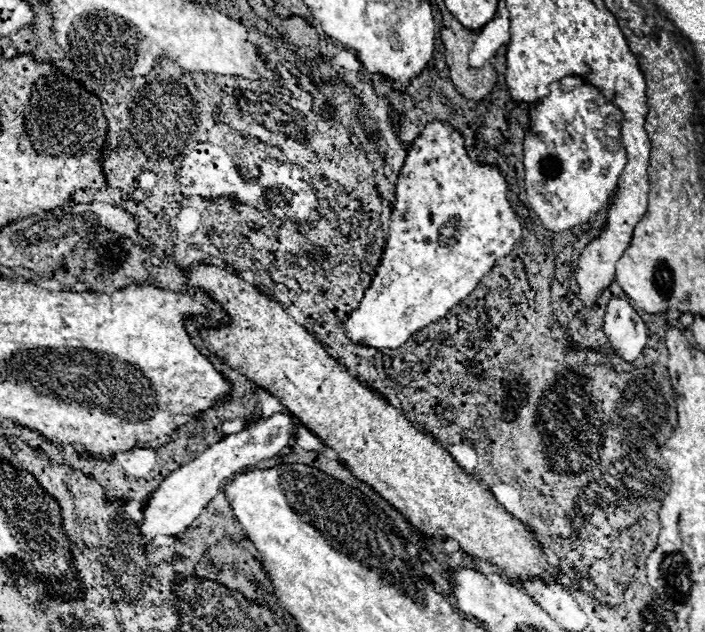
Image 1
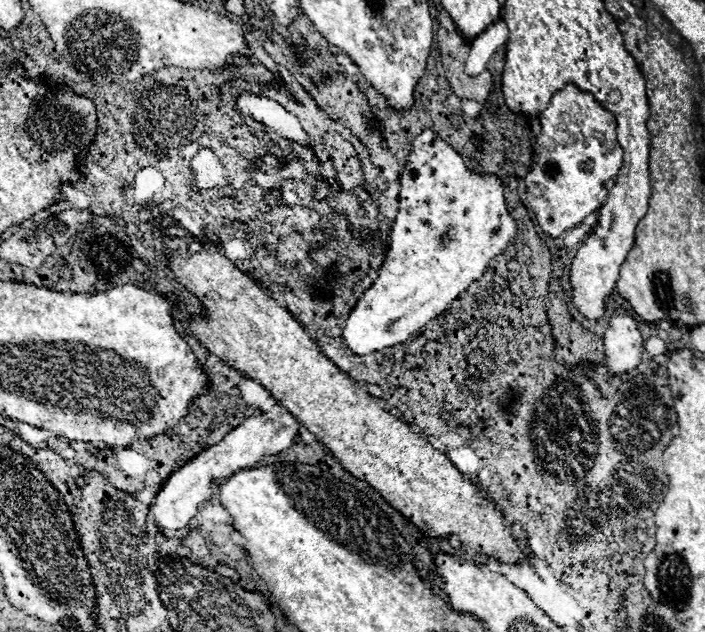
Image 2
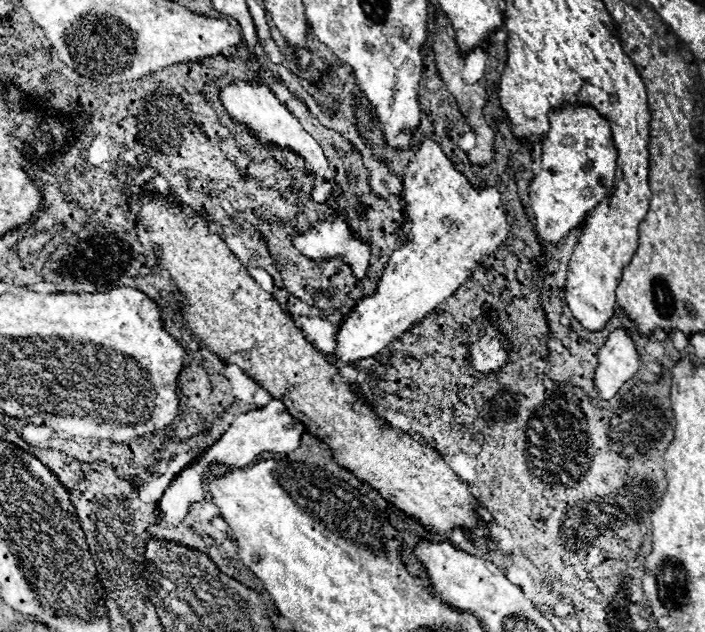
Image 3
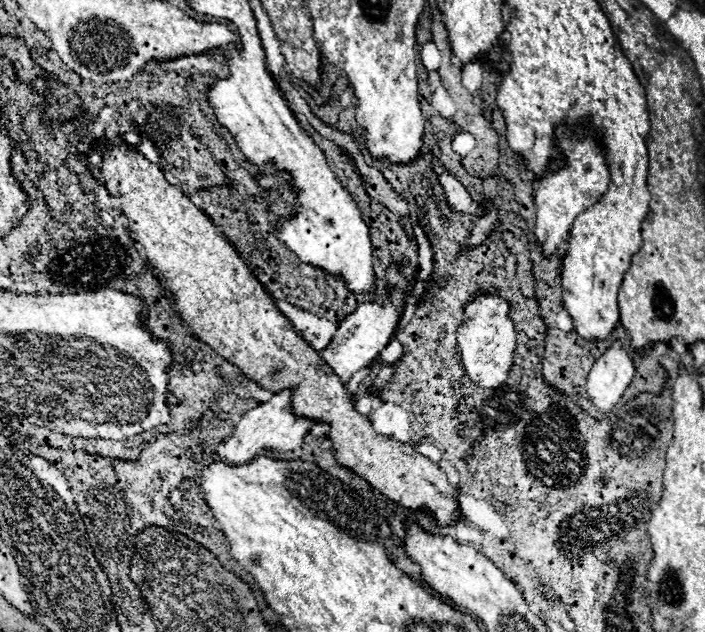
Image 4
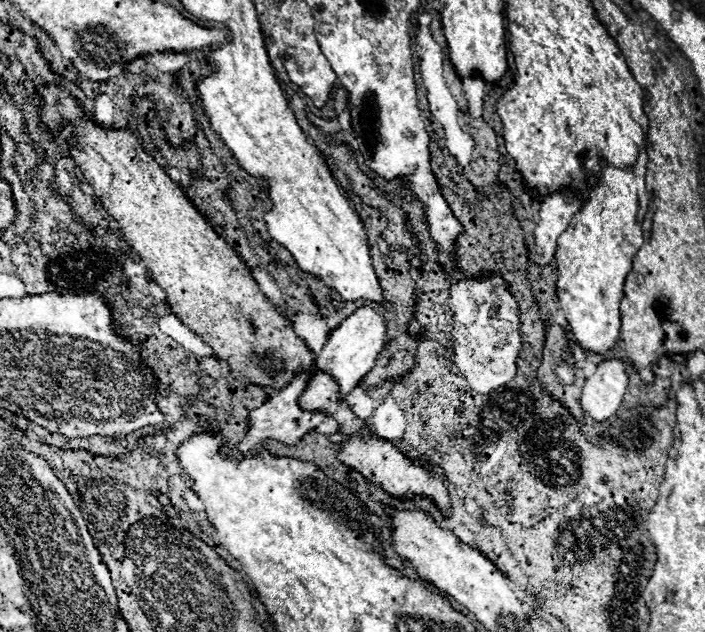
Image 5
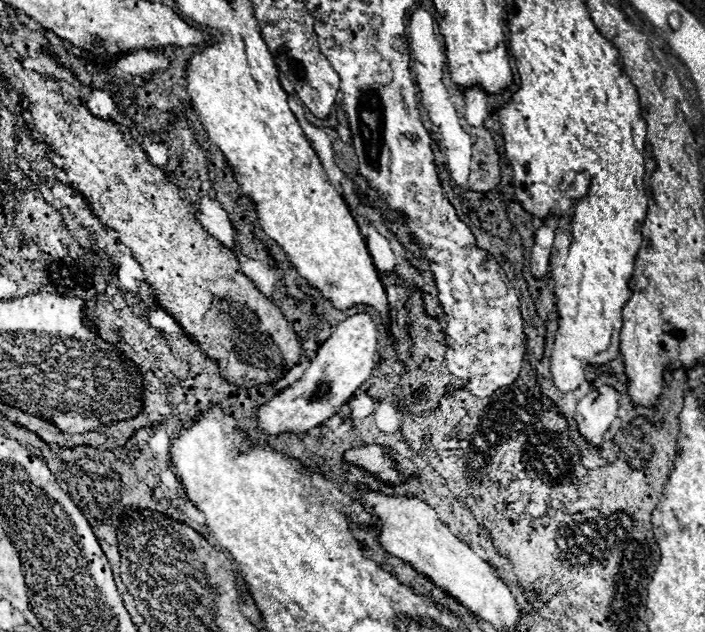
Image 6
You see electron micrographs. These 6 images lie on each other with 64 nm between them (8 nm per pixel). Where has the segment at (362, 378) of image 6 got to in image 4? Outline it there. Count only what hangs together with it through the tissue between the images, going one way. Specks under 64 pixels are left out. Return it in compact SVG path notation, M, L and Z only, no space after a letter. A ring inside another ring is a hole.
M392 266L392 268L388 270L386 278L388 278L388 284L400 288L400 290L396 290L396 292L392 294L392 300L390 300L388 304L372 304L372 302L360 304L352 314L348 314L348 316L340 322L340 326L338 326L334 338L330 340L330 344L326 346L326 350L320 352L322 360L334 370L334 374L344 382L344 386L348 386L350 378L352 378L356 372L368 368L368 366L380 356L380 350L386 348L386 344L390 342L390 338L392 338L392 334L394 334L394 330L396 330L396 324L398 324L398 320L400 320L400 314L404 312L406 302L414 296L414 284L408 284L408 282L402 278L402 274L396 270L396 266ZM286 388L278 394L274 394L268 402L248 410L240 418L232 438L216 448L216 454L226 462L244 464L244 462L250 462L262 448L272 448L272 450L282 450L282 452L296 450L296 448L302 446L304 434L308 434L314 424L316 424L316 420L294 414L294 410L292 410L292 390Z

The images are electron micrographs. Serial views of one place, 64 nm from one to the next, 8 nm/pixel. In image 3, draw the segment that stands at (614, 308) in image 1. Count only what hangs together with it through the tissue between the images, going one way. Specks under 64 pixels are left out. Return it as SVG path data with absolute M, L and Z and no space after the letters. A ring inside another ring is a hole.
M626 330L612 332L598 352L598 368L592 380L600 400L612 400L620 386L636 374L638 366L640 360L630 334Z

